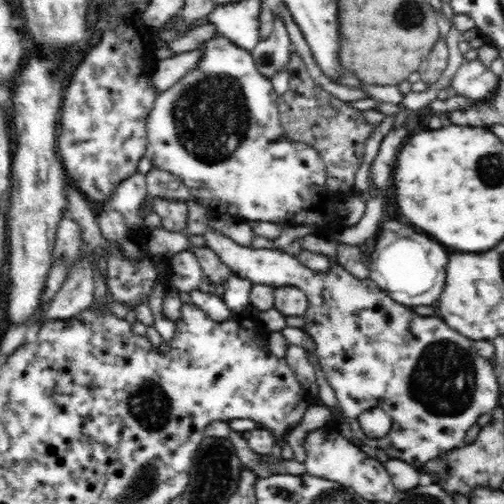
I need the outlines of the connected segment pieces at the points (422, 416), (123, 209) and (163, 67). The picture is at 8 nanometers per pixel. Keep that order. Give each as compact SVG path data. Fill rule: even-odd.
M208 226L202 235L206 246L210 247L234 275L251 280L256 284L283 287L295 286L307 296L306 333L316 343L316 355L326 375L330 387L334 389L343 416L354 433L358 445L366 445L384 450L390 459L398 459L413 467L420 468L442 452L458 449L463 445L466 432L478 422L480 416L490 413L500 404L498 382L492 368L492 360L484 360L472 346L468 338L446 326L440 316L424 316L412 312L411 307L395 301L386 290L379 288L374 280L354 277L344 267L335 263L325 271L314 272L307 265L302 266L288 250L246 247L236 244ZM382 408L392 417L393 428L385 438L370 438L364 435L358 416L366 410Z
M136 170L136 172L137 174L116 185L107 203L108 206L116 209L124 216L129 228L143 223L143 219L138 215L138 210L140 204L148 196L146 178L140 171Z
M196 49L182 52L167 59L154 60L156 70L152 72L152 83L156 89L164 91L173 85L184 73L195 67L197 62Z

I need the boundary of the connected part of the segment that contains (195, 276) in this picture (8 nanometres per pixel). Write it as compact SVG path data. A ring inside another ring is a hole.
M181 251L174 255L172 262L173 292L190 292L198 289L203 276L197 256L191 251Z

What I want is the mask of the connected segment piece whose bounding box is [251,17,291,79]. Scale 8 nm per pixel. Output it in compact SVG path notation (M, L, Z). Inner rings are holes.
M275 17L272 35L267 40L260 41L251 53L258 70L271 79L288 62L290 48L288 30L282 19Z

